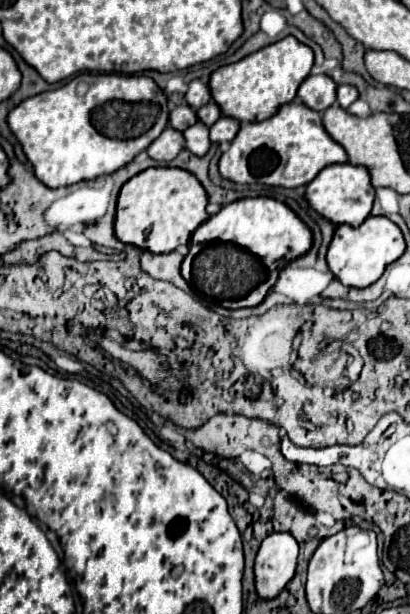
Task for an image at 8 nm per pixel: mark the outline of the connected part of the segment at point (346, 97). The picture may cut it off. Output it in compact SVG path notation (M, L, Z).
M347 84L337 86L337 102L339 102L341 108L347 108L353 100L357 100L357 90L355 90L355 86L347 86Z

